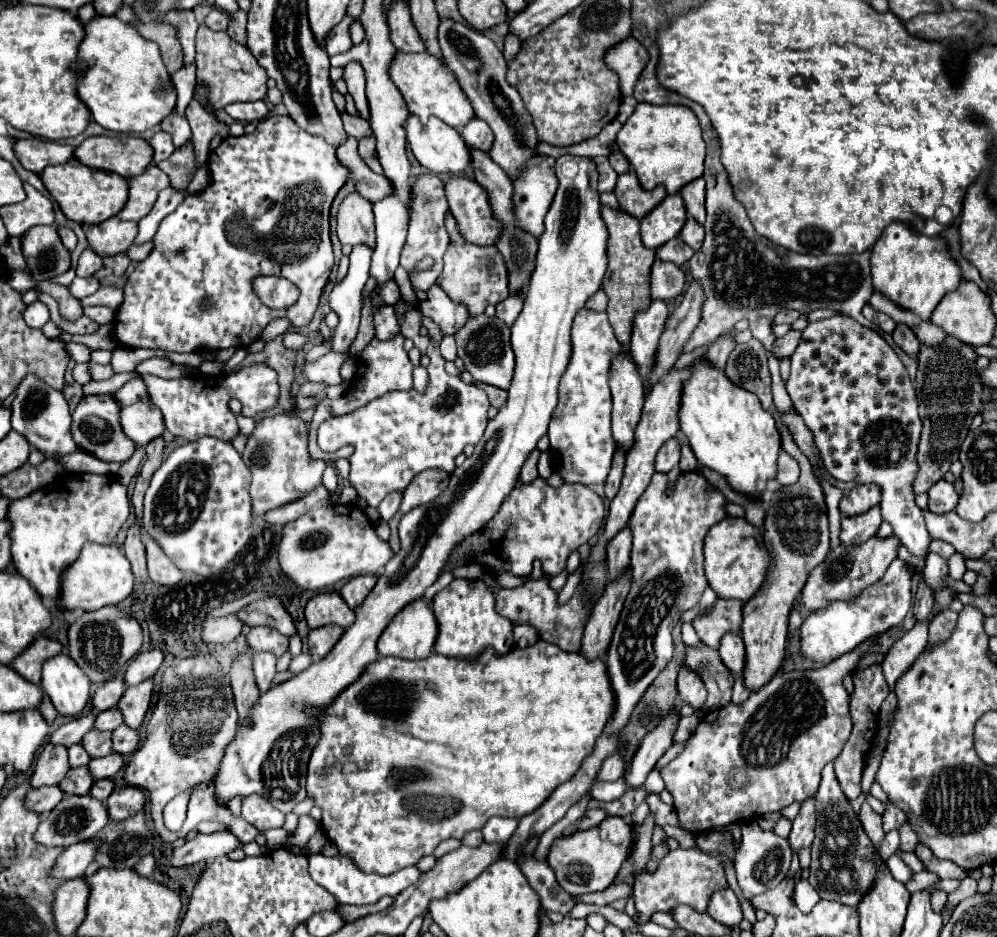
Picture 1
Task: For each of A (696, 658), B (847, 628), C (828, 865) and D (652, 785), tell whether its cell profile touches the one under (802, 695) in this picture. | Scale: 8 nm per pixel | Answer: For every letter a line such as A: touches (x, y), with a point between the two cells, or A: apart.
A: touches (719, 708)
B: touches (847, 653)
C: touches (820, 778)
D: touches (662, 779)

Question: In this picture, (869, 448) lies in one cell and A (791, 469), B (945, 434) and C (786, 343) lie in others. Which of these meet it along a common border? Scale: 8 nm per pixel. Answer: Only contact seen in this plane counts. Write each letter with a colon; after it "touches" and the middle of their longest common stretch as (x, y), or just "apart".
A: apart
B: touches (919, 437)
C: touches (797, 344)

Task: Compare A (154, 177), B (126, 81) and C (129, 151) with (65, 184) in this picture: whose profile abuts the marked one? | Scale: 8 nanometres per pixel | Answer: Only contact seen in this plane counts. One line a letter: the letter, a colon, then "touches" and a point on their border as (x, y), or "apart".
A: touches (126, 199)
B: apart
C: touches (99, 169)

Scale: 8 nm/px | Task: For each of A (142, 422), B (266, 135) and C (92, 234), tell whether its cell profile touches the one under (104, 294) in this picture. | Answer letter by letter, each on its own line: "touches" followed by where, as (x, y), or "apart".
A: apart
B: touches (122, 299)
C: apart

